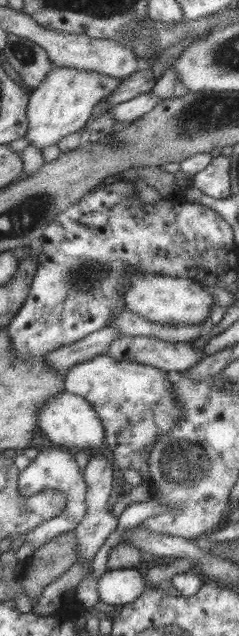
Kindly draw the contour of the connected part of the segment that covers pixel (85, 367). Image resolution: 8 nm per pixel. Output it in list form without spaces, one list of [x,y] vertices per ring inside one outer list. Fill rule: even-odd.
[[[106,353],[105,354],[99,354],[95,357],[92,357],[88,360],[80,361],[79,363],[73,364],[65,373],[64,373],[64,379],[62,381],[62,389],[63,391],[67,393],[72,393],[75,395],[79,395],[79,397],[83,397],[83,399],[87,400],[87,403],[90,403],[94,407],[95,414],[97,417],[99,417],[99,420],[101,421],[101,424],[103,425],[104,429],[104,441],[106,443],[107,449],[111,451],[111,457],[113,457],[113,462],[115,467],[118,469],[135,469],[139,471],[140,475],[142,476],[143,481],[147,481],[149,485],[149,493],[150,495],[153,495],[153,499],[156,499],[156,493],[152,493],[150,491],[150,481],[148,481],[148,473],[147,473],[147,451],[150,449],[150,447],[155,443],[155,440],[158,439],[158,437],[163,434],[165,435],[166,431],[175,423],[177,423],[177,419],[181,421],[181,413],[184,413],[183,407],[180,407],[180,405],[176,404],[176,401],[174,401],[174,395],[170,392],[171,382],[166,376],[166,372],[161,371],[160,369],[157,369],[156,367],[153,367],[151,365],[141,365],[135,362],[127,361],[127,360],[121,360],[117,361],[116,359],[113,359],[112,357],[109,357]]]

